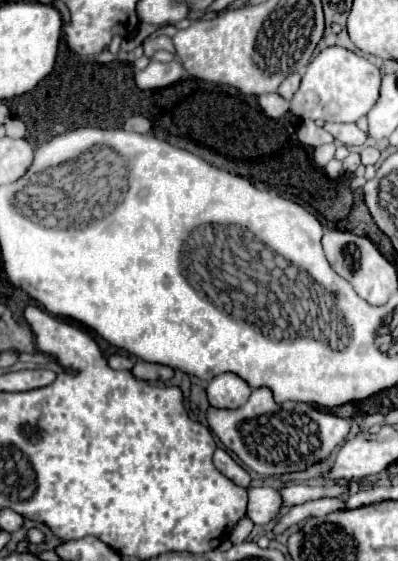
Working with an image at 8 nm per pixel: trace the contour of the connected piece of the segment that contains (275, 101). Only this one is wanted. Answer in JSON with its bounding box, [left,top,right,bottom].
[258,92,288,118]

